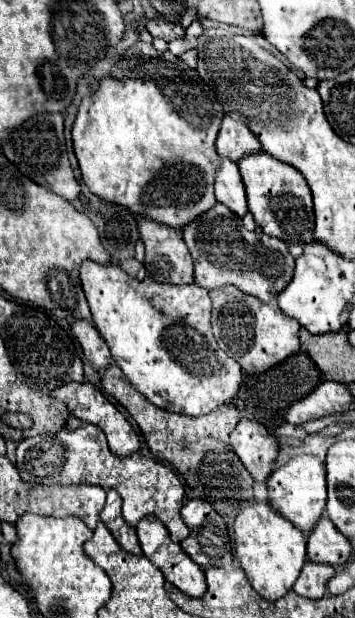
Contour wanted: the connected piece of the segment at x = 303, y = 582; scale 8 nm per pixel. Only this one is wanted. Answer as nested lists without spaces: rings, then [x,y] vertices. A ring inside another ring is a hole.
[[[307,560],[297,582],[293,584],[293,592],[297,592],[299,596],[307,596],[307,598],[323,598],[325,586],[331,576],[335,576],[333,566]]]

